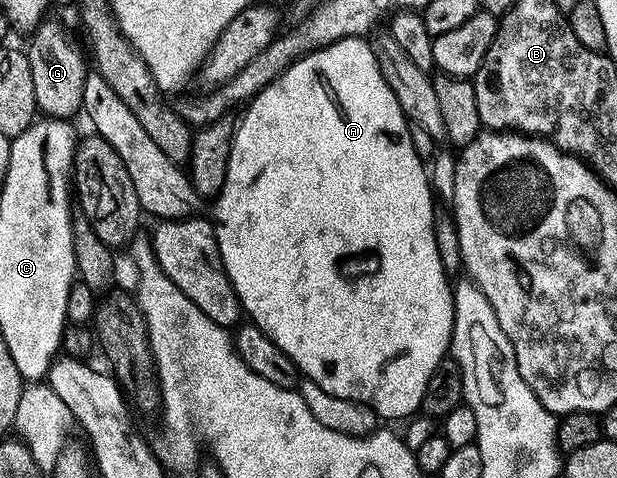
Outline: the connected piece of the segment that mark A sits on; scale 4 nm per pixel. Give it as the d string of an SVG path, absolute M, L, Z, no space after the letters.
M343 38L334 44L330 44L326 48L316 50L313 54L306 54L303 58L298 58L293 61L290 68L286 68L286 72L281 74L270 83L265 90L259 90L255 98L247 103L248 111L244 114L244 119L239 119L238 126L242 132L237 132L232 141L230 148L230 160L226 168L226 180L224 186L220 189L220 193L214 199L216 205L216 218L214 217L214 225L216 227L216 239L218 240L218 248L222 256L222 264L226 268L226 272L230 276L230 280L234 284L234 288L240 297L240 305L243 313L256 325L256 327L264 332L266 337L277 345L292 361L299 373L305 379L318 384L323 391L333 394L336 397L342 397L343 400L361 402L367 406L369 411L377 419L380 418L404 418L415 415L422 407L422 396L426 392L426 384L430 384L430 376L434 376L436 369L440 367L441 362L445 361L446 355L449 353L452 345L452 325L454 324L454 297L453 287L450 285L449 275L445 274L442 268L442 260L438 256L438 244L434 240L434 220L436 219L436 210L432 206L432 198L434 199L434 191L430 181L429 171L422 163L422 155L416 151L412 143L412 137L408 131L410 125L405 118L402 108L398 104L398 96L394 96L394 92L386 84L386 80L380 71L380 65L376 59L376 54L372 51L372 42L364 38Z

